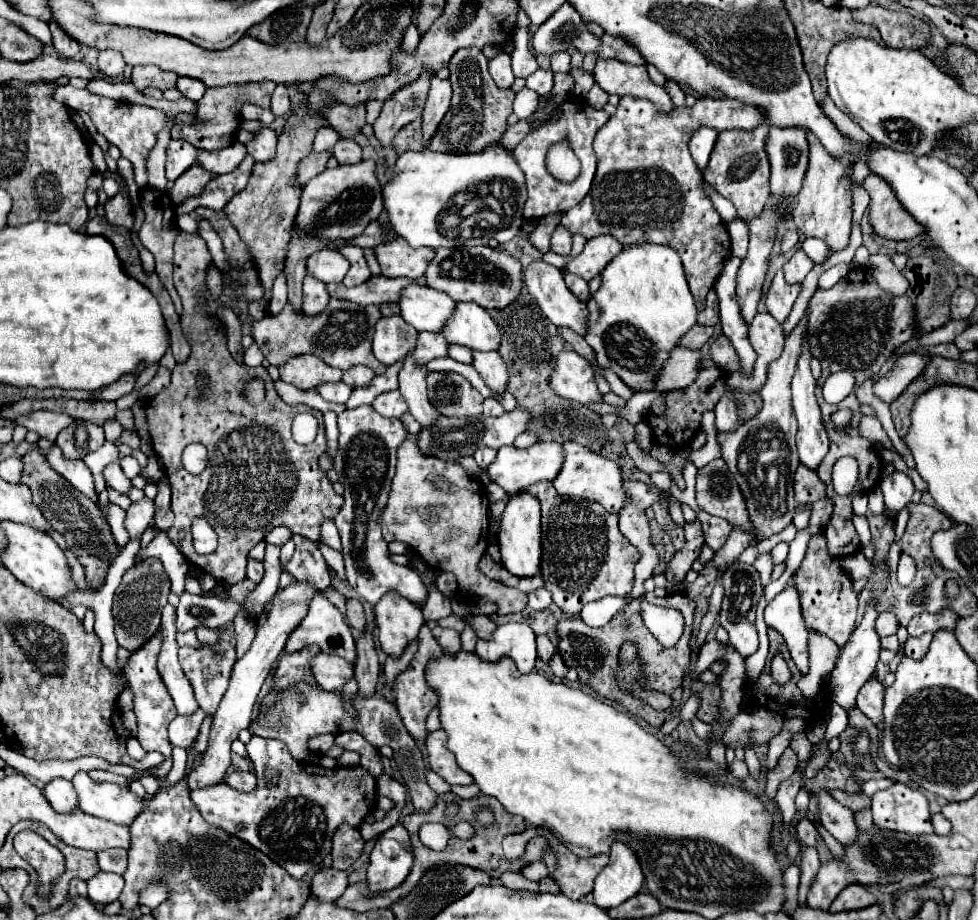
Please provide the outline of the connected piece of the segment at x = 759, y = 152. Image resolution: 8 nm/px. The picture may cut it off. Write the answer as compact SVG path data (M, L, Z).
M760 125L754 131L722 131L704 169L704 181L714 187L716 193L734 203L738 217L752 221L770 197L770 163L764 151L768 125Z

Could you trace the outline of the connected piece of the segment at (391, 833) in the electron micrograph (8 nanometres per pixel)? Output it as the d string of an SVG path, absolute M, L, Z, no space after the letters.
M402 823L376 837L370 853L366 883L370 893L390 891L398 887L410 873L414 863L408 831Z

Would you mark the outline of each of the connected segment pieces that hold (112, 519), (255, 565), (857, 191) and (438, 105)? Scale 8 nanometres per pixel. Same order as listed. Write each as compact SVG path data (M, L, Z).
M110 505L108 509L108 523L110 523L110 529L112 529L112 535L116 539L116 547L124 547L128 541L130 541L130 535L124 527L124 517L126 517L126 511L116 507L116 505Z
M248 561L248 579L258 585L262 577L264 577L264 565L260 561Z
M854 185L852 187L852 199L853 199L853 217L852 225L861 227L862 218L870 202L868 193L861 188L861 186Z
M438 77L430 79L432 89L424 105L424 115L422 115L422 145L428 145L428 139L432 139L432 133L436 133L436 127L440 125L442 117L446 115L450 107L450 97L452 97L452 87L450 81L442 81Z

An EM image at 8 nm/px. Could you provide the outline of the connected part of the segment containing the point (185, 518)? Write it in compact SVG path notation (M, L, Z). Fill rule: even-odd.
M180 233L176 237L176 243L174 243L174 287L176 287L178 295L182 297L184 315L182 315L180 323L182 323L184 335L188 337L188 341L192 345L192 355L186 363L176 365L176 369L172 373L172 383L162 393L158 393L154 399L146 401L146 413L148 413L148 431L150 431L150 437L154 439L154 451L164 461L164 469L170 479L170 487L172 487L170 509L174 513L174 525L166 531L170 541L174 537L174 529L186 531L186 537L180 541L182 555L190 563L194 563L198 567L198 571L212 575L218 583L234 585L234 583L240 583L242 579L246 579L248 551L256 543L264 541L264 537L268 535L268 531L272 531L272 527L278 527L278 525L290 527L292 533L300 533L318 543L320 541L320 525L326 519L336 517L336 511L340 511L344 499L342 499L342 495L338 495L334 491L326 473L318 467L318 459L328 453L322 413L314 411L306 405L298 405L298 407L286 405L280 399L280 395L274 391L274 381L270 379L270 375L266 373L264 367L246 367L246 365L238 365L232 359L228 345L226 345L226 331L222 329L222 321L216 311L224 307L222 297L228 297L228 303L232 305L232 309L238 307L240 299L234 293L230 279L222 279L222 293L218 297L214 297L208 291L206 271L210 265L214 265L214 261L212 261L212 255L202 237L190 235L190 233ZM198 371L204 371L210 379L210 387L206 391L198 391L198 387L196 387ZM250 377L260 379L264 383L266 397L264 397L262 405L250 405L242 395L242 389L250 381ZM306 411L318 419L318 437L310 445L298 445L292 439L290 427L292 427L292 419L298 413L306 413ZM190 443L202 443L208 449L208 457L210 457L208 469L204 469L204 473L200 473L200 475L186 473L180 463L180 455L182 455L184 447ZM198 515L204 517L218 535L218 547L210 555L198 555L192 545L190 529L192 529L194 517L198 517Z

